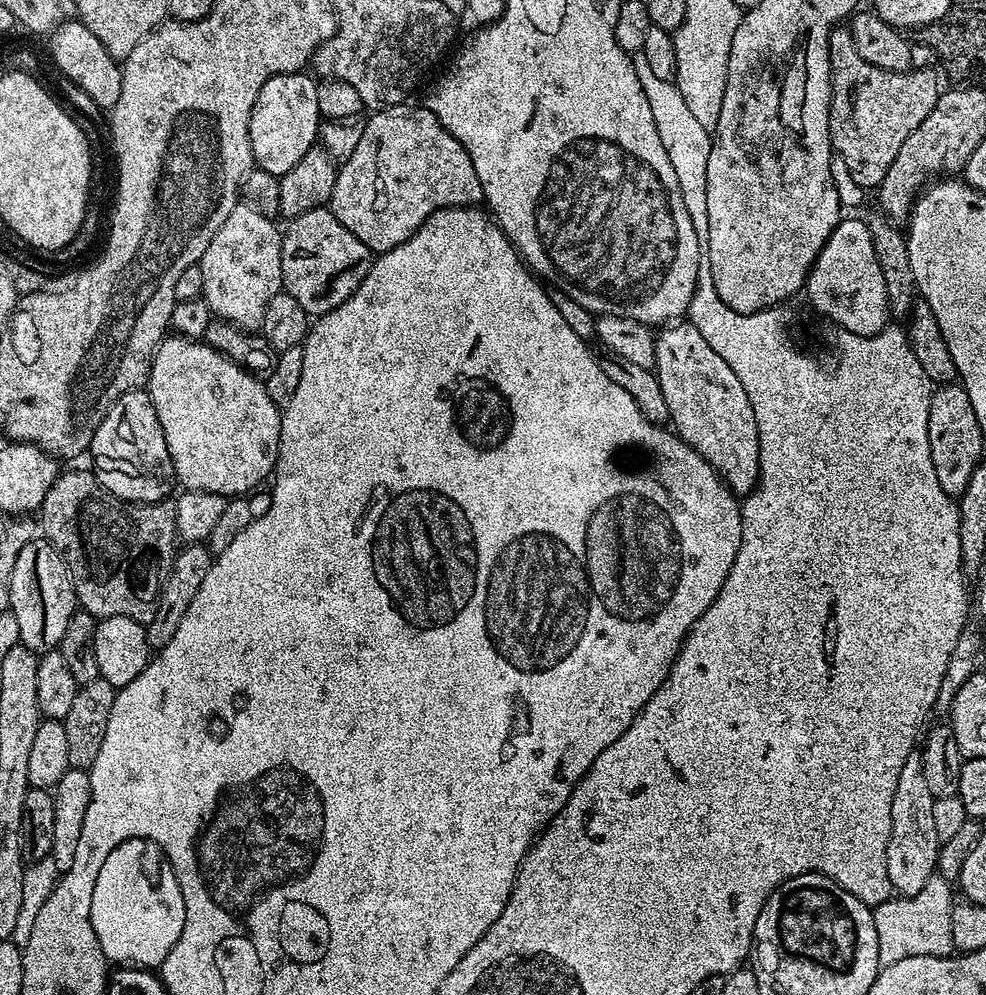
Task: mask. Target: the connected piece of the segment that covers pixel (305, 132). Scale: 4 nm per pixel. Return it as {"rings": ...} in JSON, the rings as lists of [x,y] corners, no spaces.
{"rings":[[[299,71],[269,78],[250,114],[250,150],[255,167],[278,177],[294,170],[302,154],[314,147],[320,135],[317,81],[304,75],[308,74]]]}

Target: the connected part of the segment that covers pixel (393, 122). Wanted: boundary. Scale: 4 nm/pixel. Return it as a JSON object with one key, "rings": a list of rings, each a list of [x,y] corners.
{"rings":[[[405,102],[389,108],[373,111],[364,121],[362,139],[354,154],[339,165],[334,194],[330,207],[334,218],[371,250],[373,254],[394,250],[402,242],[406,242],[418,226],[430,215],[443,208],[467,208],[476,206],[484,199],[482,182],[478,182],[478,174],[474,171],[474,162],[470,162],[470,154],[438,122],[438,118],[427,106]]]}

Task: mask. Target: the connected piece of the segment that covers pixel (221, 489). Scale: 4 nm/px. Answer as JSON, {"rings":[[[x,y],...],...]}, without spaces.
{"rings":[[[169,334],[156,347],[146,391],[158,414],[158,422],[162,422],[166,450],[170,450],[172,470],[181,489],[240,498],[251,488],[258,487],[267,476],[269,479],[273,475],[280,453],[281,409],[264,389],[263,379],[253,376],[200,340]]]}

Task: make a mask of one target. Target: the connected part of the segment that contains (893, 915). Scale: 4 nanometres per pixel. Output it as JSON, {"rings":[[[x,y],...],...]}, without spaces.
{"rings":[[[935,874],[918,894],[890,898],[875,905],[872,917],[874,930],[878,930],[878,958],[881,965],[902,962],[902,958],[951,956],[957,951],[951,922],[954,907],[952,888],[953,885],[943,876]]]}

